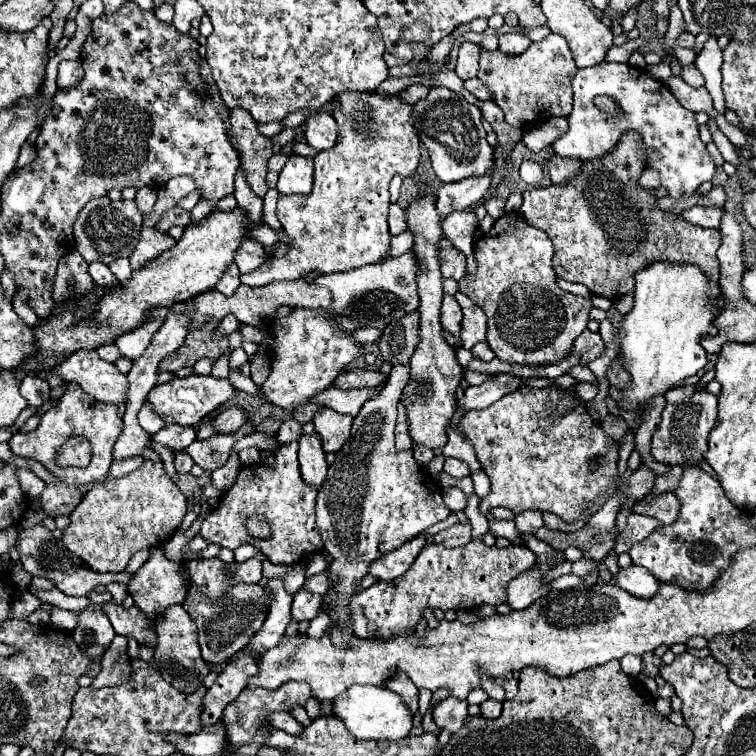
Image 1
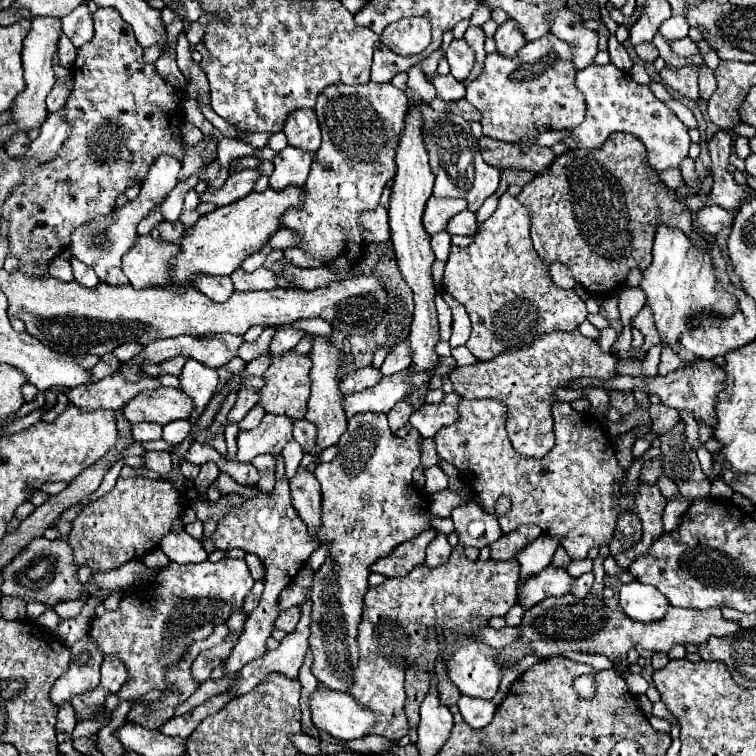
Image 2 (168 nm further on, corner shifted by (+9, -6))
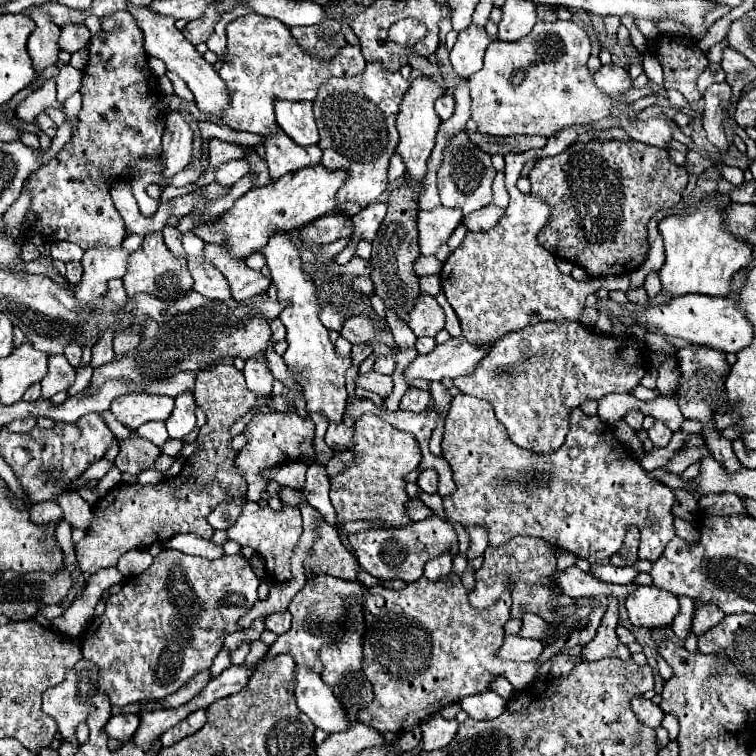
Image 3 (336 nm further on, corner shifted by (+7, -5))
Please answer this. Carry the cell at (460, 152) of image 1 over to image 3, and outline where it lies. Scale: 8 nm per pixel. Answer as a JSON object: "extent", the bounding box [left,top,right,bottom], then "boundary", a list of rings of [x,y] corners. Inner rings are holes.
{"extent":[437,131,495,217],"boundary":[[[465,131],[457,133],[451,143],[443,151],[443,163],[437,173],[437,183],[439,183],[439,195],[443,207],[459,207],[463,217],[469,213],[487,207],[493,199],[491,195],[491,185],[495,179],[495,167],[491,165],[491,155],[481,151],[477,145],[473,145],[467,137]]]}

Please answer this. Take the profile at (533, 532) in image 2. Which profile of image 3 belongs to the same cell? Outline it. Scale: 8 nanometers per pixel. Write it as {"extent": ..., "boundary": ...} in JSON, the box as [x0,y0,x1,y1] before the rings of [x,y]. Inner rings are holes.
{"extent":[469,537,581,629],"boundary":[[[513,537],[509,543],[501,547],[487,547],[483,567],[475,573],[475,589],[469,593],[469,603],[475,605],[475,609],[487,609],[497,603],[503,591],[511,589],[511,617],[521,619],[523,613],[535,613],[543,617],[547,623],[553,627],[567,627],[567,629],[579,629],[581,619],[577,615],[567,615],[561,613],[561,609],[555,605],[555,599],[561,595],[557,589],[553,575],[557,573],[557,555],[555,547],[549,545],[547,541],[533,539],[533,537]]]}

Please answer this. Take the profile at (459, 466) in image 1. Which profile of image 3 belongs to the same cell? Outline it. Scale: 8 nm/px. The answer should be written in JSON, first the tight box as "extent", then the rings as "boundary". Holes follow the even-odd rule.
{"extent":[417,469,437,493],"boundary":[[[425,469],[421,471],[417,485],[425,491],[425,493],[437,493],[437,473],[433,469]]]}

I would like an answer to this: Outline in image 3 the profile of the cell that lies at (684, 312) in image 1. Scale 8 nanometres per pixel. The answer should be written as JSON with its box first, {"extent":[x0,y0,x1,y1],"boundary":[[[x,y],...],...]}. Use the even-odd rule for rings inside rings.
{"extent":[659,193,751,297],"boundary":[[[715,193],[703,197],[699,203],[689,205],[677,215],[665,217],[659,223],[659,233],[665,241],[665,263],[659,275],[663,293],[667,297],[685,293],[725,297],[731,291],[731,277],[751,261],[751,243],[737,239],[725,227],[725,207],[713,205],[713,197]]]}

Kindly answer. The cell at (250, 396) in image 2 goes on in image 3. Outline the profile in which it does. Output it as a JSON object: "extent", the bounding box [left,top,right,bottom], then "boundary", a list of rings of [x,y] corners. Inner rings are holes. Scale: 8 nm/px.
{"extent":[243,357,275,397],"boundary":[[[251,357],[245,361],[243,367],[245,379],[247,379],[247,389],[259,397],[267,397],[271,393],[271,385],[275,381],[275,377],[269,371],[269,363],[267,357]]]}

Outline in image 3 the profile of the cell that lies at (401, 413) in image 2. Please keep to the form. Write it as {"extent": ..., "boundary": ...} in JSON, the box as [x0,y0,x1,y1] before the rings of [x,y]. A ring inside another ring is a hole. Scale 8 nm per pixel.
{"extent":[401,387,431,411],"boundary":[[[409,387],[407,393],[403,395],[401,399],[401,409],[405,411],[425,411],[427,405],[431,401],[431,393],[429,391],[423,391],[423,389],[415,389],[415,387]]]}

